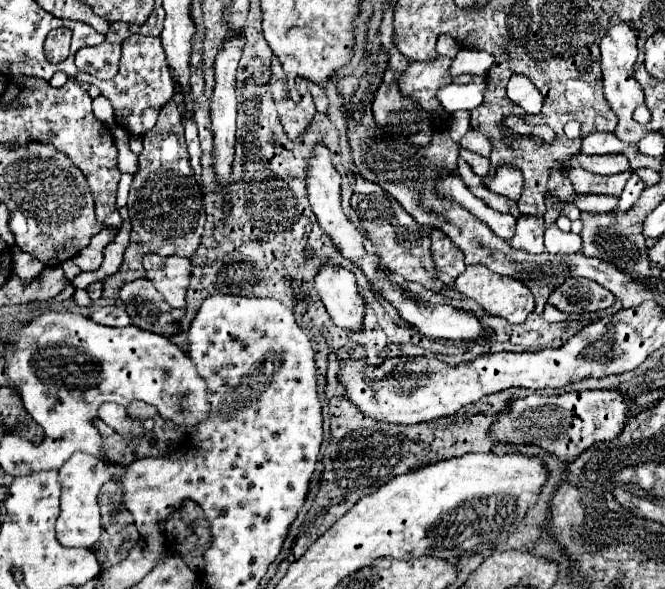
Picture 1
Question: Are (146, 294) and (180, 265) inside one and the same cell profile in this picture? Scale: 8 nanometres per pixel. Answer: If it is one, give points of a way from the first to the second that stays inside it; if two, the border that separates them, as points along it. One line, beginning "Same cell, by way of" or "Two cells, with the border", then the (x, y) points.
Two cells, with the border (145, 277), (149, 282), (152, 282), (152, 285), (161, 293), (161, 296), (168, 302), (168, 305), (175, 308), (185, 308)

